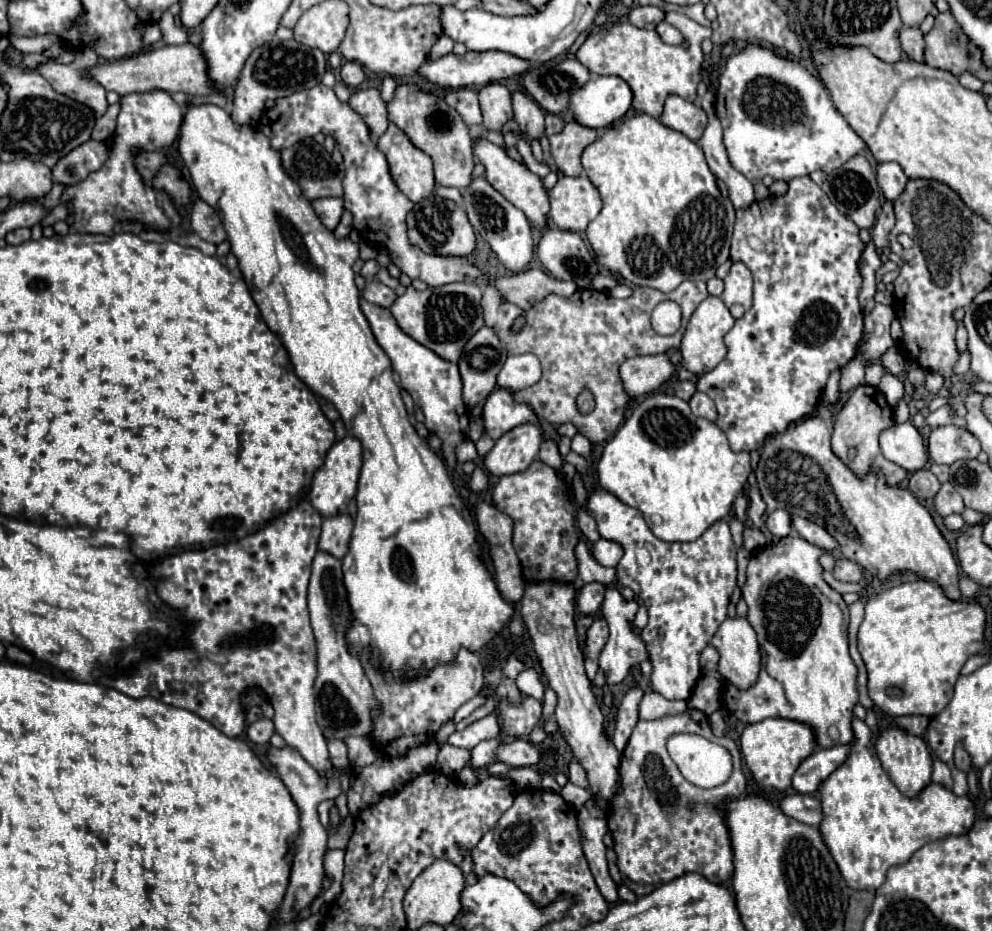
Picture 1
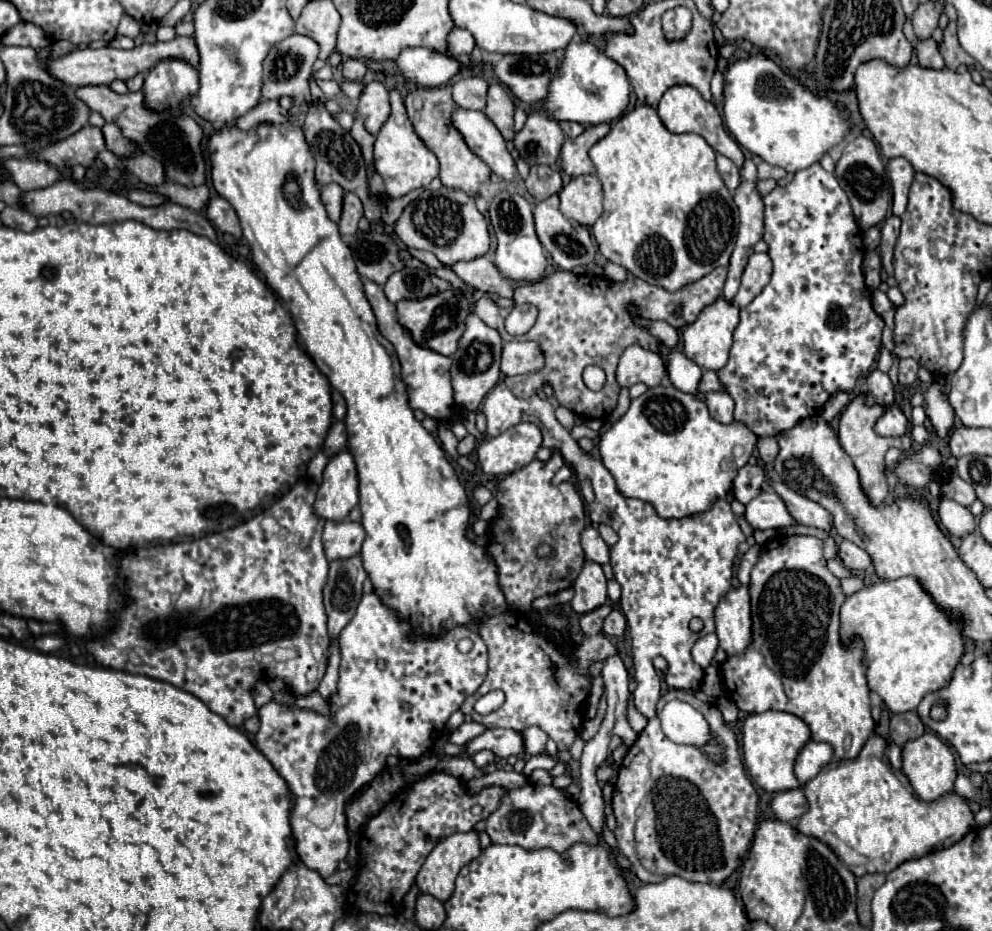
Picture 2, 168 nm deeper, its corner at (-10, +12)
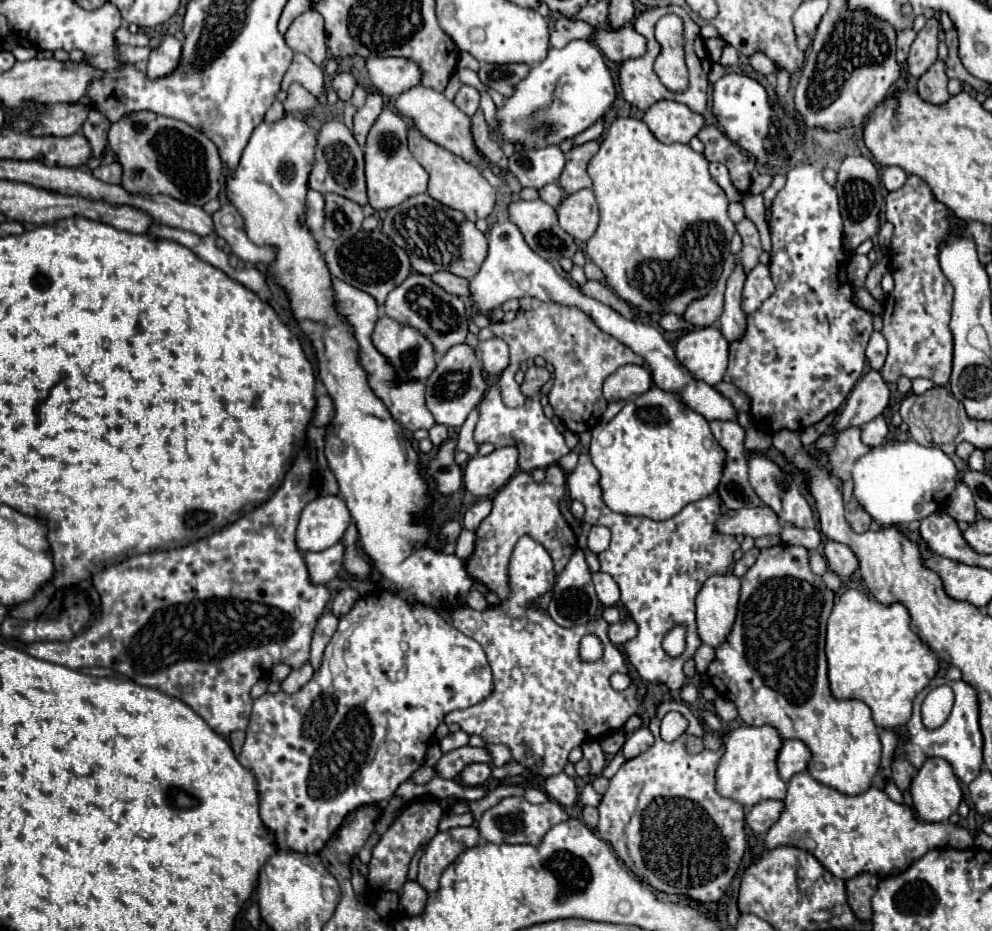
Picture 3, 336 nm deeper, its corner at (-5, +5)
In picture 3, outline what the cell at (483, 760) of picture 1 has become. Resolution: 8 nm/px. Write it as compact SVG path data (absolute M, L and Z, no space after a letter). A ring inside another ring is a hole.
M472 763L460 773L460 783L466 787L476 787L484 785L492 775L492 769L488 763Z

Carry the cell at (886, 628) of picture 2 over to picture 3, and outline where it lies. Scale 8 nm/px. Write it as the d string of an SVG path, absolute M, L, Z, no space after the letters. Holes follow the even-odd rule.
M848 589L834 603L826 625L826 659L830 691L836 699L858 699L872 709L874 723L882 729L904 727L910 721L914 697L930 683L938 671L936 655L910 631L910 615L906 607L894 603L890 607L872 601L858 589Z

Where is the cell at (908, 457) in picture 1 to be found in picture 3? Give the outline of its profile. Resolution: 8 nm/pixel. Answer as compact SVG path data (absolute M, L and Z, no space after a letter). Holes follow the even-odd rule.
M874 417L872 421L868 421L864 427L862 427L862 441L868 445L868 447L876 447L878 443L882 443L888 435L888 425L884 421L884 417Z

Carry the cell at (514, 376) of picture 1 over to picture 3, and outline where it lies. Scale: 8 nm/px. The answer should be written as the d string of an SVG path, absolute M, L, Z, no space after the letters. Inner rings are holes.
M498 337L480 341L478 353L482 367L490 373L490 377L498 377L508 367L508 345Z

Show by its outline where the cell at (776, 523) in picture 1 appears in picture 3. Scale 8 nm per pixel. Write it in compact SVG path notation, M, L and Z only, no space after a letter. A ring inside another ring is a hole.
M766 505L756 507L756 509L738 509L738 511L728 511L716 521L716 531L724 535L734 535L734 537L762 537L762 535L778 535L780 533L780 523L774 511L770 511Z

